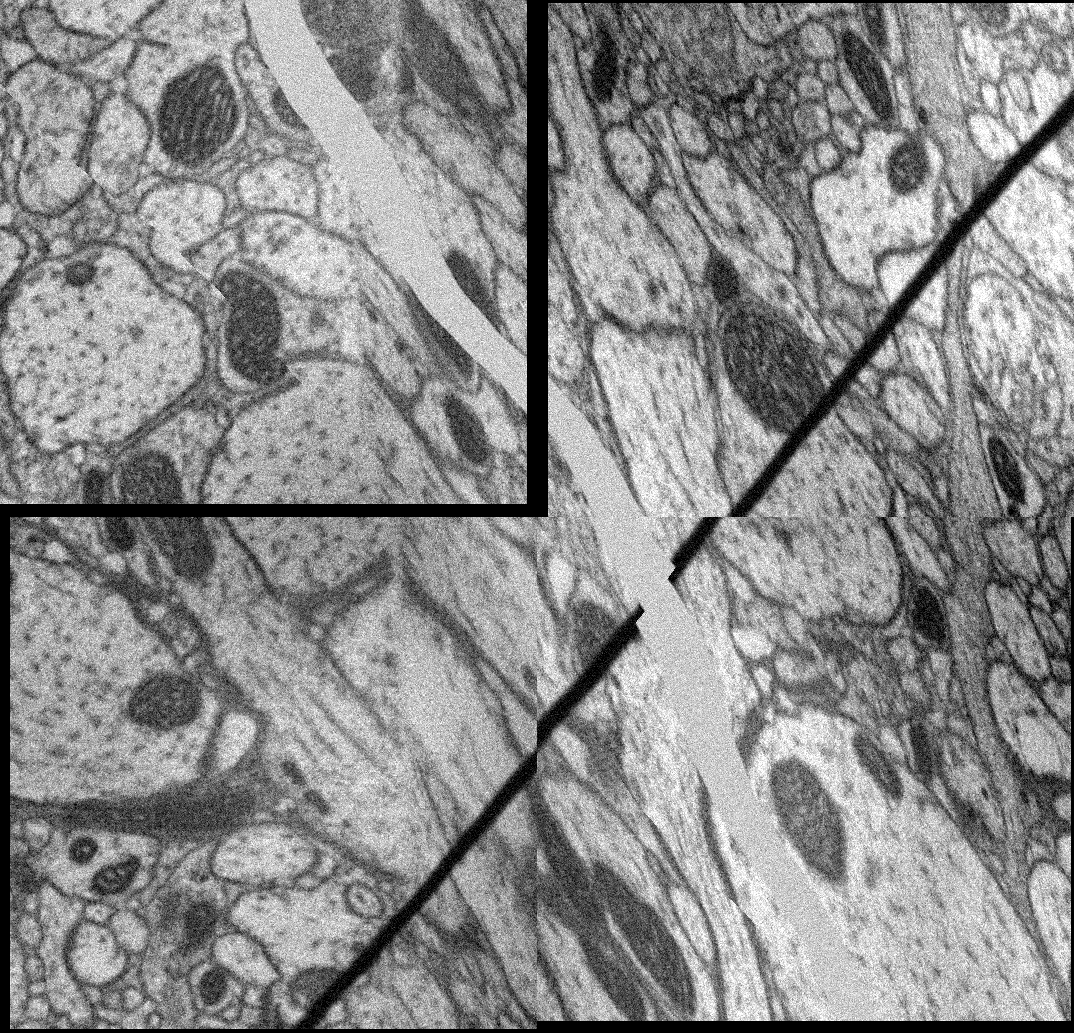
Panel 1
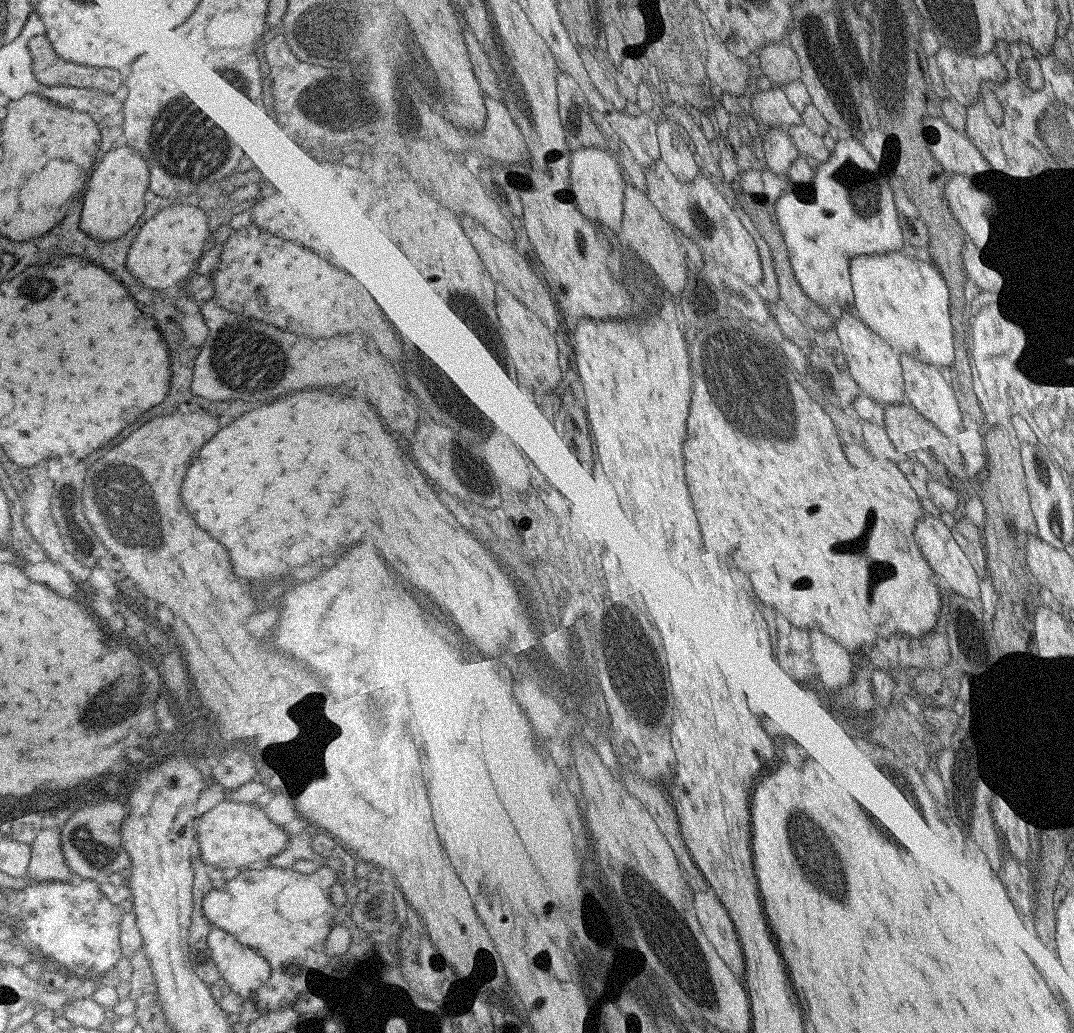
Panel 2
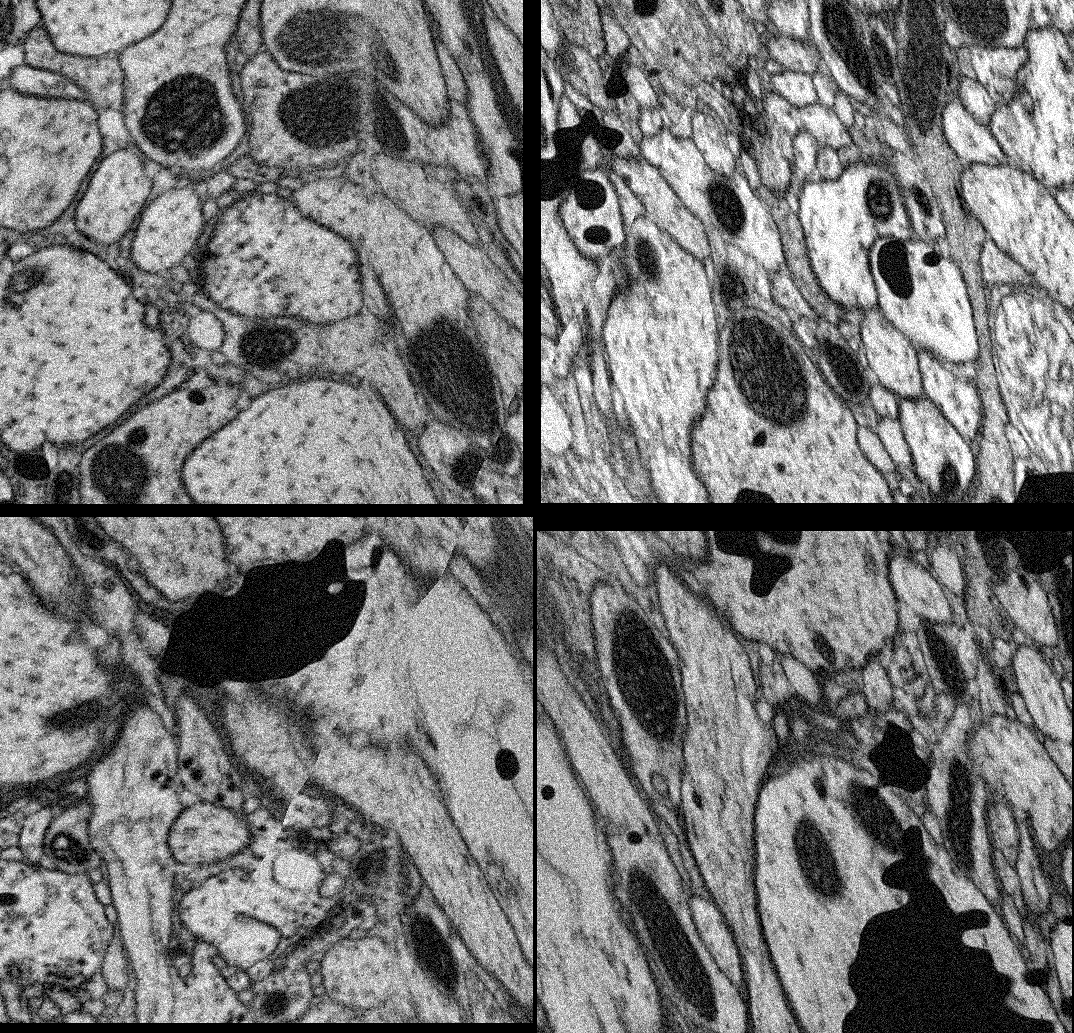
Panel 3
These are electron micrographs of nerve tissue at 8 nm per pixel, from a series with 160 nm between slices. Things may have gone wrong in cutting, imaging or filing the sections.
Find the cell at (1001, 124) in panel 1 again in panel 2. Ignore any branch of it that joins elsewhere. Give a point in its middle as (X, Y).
(956, 151)

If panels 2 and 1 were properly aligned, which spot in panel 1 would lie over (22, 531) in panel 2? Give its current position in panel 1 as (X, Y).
(55, 530)

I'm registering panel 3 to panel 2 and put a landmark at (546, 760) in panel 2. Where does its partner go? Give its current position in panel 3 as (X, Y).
(544, 758)

